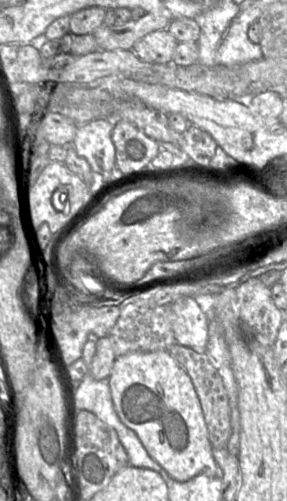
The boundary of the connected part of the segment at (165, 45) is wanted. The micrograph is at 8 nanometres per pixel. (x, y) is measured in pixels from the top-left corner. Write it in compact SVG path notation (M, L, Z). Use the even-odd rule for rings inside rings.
M168 30L151 32L141 38L132 50L147 63L172 64L172 57L179 42Z

